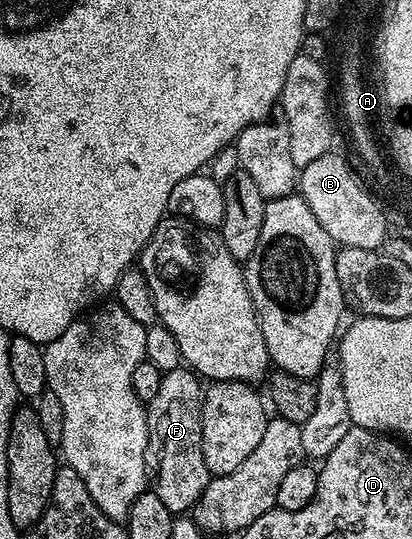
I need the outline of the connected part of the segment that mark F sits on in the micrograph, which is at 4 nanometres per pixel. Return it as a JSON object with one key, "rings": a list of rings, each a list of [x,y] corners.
{"rings":[[[178,367],[164,374],[155,399],[147,403],[149,438],[145,452],[145,468],[151,492],[159,495],[163,507],[175,515],[185,515],[203,495],[211,476],[203,459],[201,446],[201,398],[203,381],[188,367]]]}

